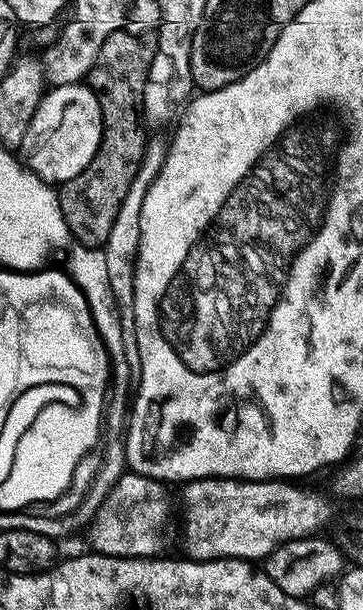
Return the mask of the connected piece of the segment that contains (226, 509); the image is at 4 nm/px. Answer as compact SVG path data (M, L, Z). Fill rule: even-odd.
M199 478L197 482L187 482L181 487L182 490L182 542L191 559L196 562L210 562L214 558L244 558L247 560L264 560L280 544L288 540L300 540L317 535L322 524L330 516L330 506L318 494L310 490L301 490L301 485L290 480L271 480L268 482L248 482L237 478Z

